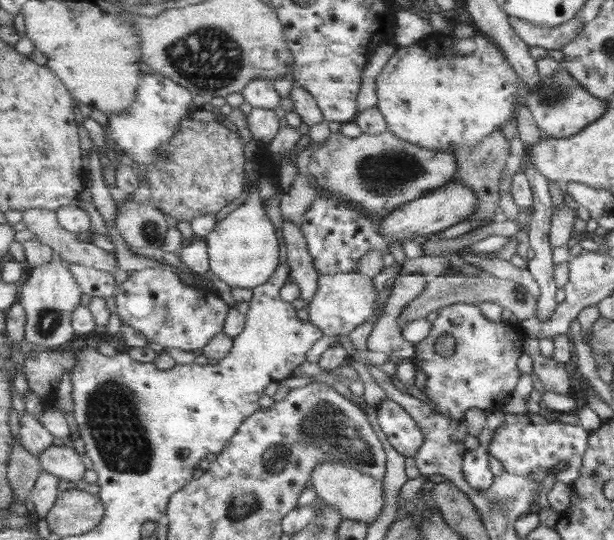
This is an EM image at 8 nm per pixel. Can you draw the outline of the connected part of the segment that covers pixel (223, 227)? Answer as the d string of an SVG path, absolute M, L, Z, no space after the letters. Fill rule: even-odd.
M253 187L248 199L227 217L217 222L207 235L210 270L225 284L239 288L257 288L268 282L280 266L277 228L269 218L259 188Z

